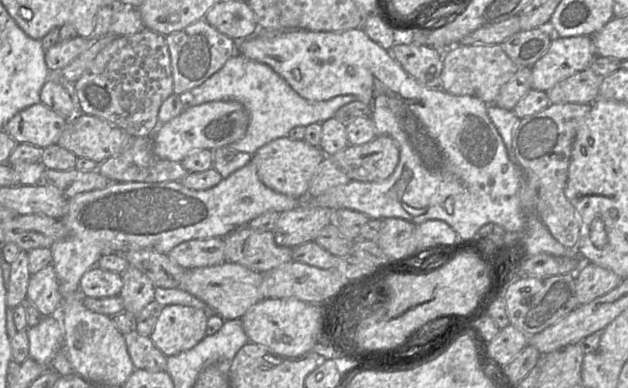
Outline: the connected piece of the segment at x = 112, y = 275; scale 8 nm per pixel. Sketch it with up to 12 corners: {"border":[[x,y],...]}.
{"border":[[90,268],[80,280],[84,297],[118,296],[121,274]]}

